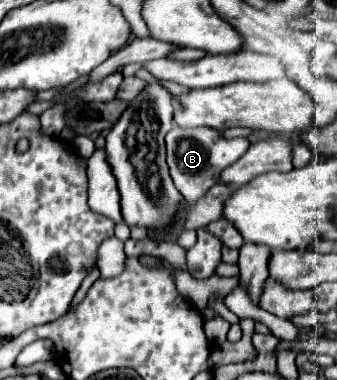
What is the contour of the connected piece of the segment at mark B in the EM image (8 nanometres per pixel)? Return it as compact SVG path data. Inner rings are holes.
M172 128L166 134L166 150L168 150L168 166L170 166L170 176L174 180L174 186L180 190L180 194L186 198L188 204L196 204L208 188L212 188L224 168L228 164L234 164L236 158L240 158L248 150L250 142L248 138L224 138L218 130L214 128Z

